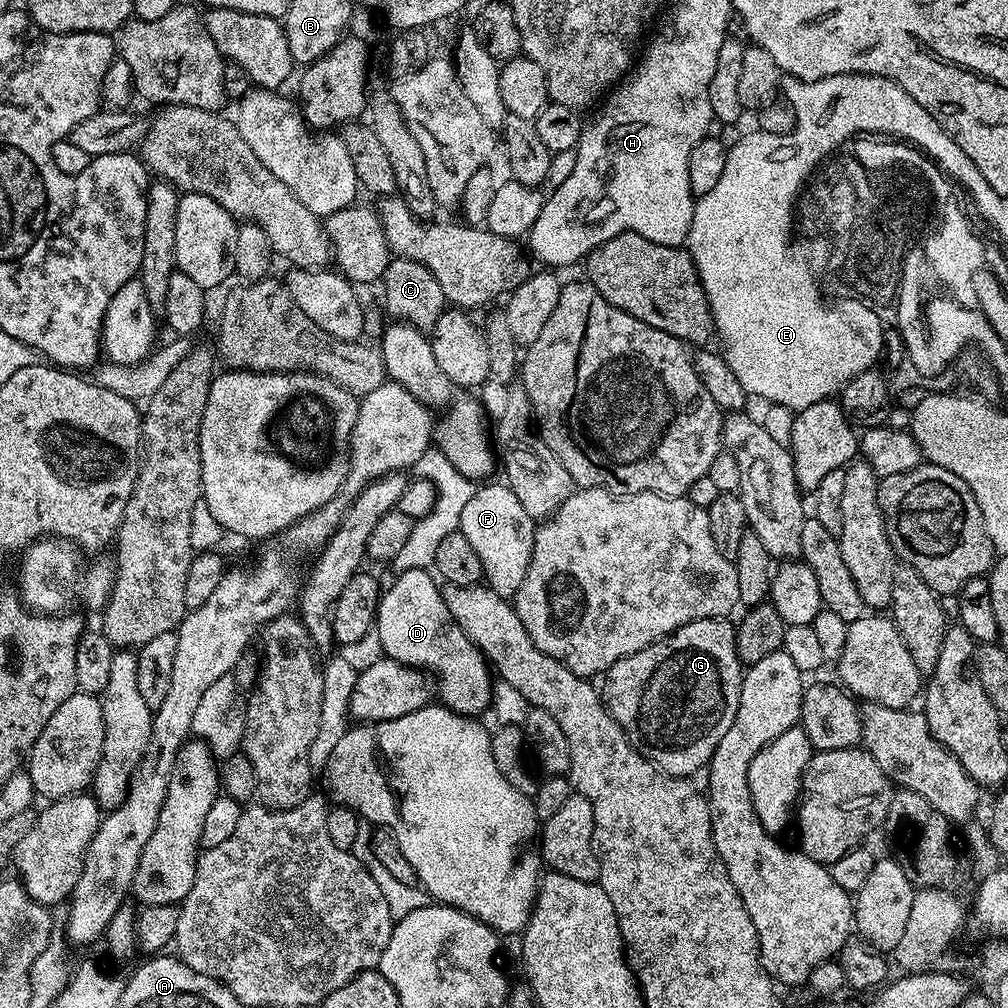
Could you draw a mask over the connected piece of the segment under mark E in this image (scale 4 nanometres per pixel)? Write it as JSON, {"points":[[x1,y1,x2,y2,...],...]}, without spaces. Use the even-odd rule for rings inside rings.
{"points":[[853,74,831,76,825,80,784,76,782,96,796,108,795,131,779,136,752,130,749,136,741,135,736,145,728,149,722,178,714,185,714,190,693,203,686,247,706,290,715,331,724,339,722,355,749,397,757,396,772,403,762,415,762,423,770,438,786,446,792,442,793,410,835,397,851,377,868,368,863,335,844,321,844,312,822,308,812,279,802,271,798,262,794,262,794,258,790,258,786,238,792,196,796,196,804,172,808,172,824,152,833,152,834,146,843,146,848,132,856,132,856,128,884,128,884,131,903,135,905,95,902,86,884,76]]}

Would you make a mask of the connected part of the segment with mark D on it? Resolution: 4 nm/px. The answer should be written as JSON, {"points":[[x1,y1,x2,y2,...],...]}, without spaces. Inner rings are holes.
{"points":[[427,568,412,569,399,573,395,579,383,589,376,611,374,630,380,639,381,653,387,659,431,674,439,703,444,707,473,718,479,717,479,712,487,713,494,683,490,665,484,653,454,622,450,610,446,610,444,593,433,573]]}

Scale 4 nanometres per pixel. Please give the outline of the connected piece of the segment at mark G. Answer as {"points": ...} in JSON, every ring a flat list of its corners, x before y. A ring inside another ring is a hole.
{"points":[[728,618,695,620,650,646,614,662,603,673,602,699,629,742,666,776,695,777,711,760,718,742,730,730,742,698,745,669,736,653,736,624]]}

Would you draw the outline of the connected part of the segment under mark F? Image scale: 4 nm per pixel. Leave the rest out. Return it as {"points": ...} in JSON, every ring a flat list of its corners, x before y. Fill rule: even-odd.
{"points":[[484,482,475,489,470,502,462,509,461,522,459,531,466,534,466,538,470,541,470,546,474,546,474,550,478,554,478,559,482,562,482,570,484,571,484,580,487,587,493,588,496,593,505,598,515,597,518,586,522,586,522,578,526,578,526,570,530,566,530,558,534,550,534,538,536,537,537,521,532,519,530,514,526,512,518,497,514,494,514,490,508,487,507,483,488,484,492,482]]}

